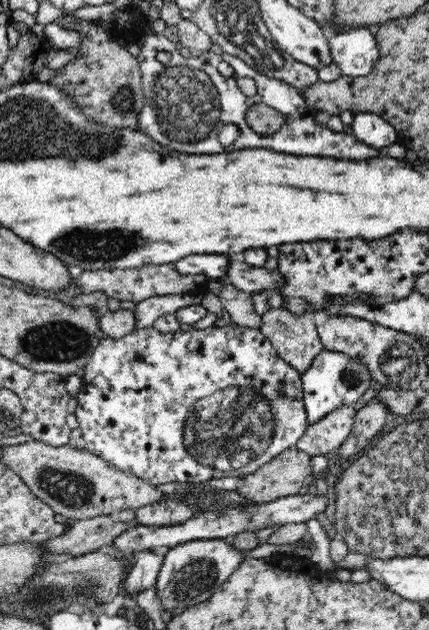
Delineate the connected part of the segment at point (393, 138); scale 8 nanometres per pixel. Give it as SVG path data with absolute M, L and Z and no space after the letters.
M365 112L354 115L354 120L351 123L352 133L365 145L377 149L386 149L398 140L393 125L387 123L377 114Z

